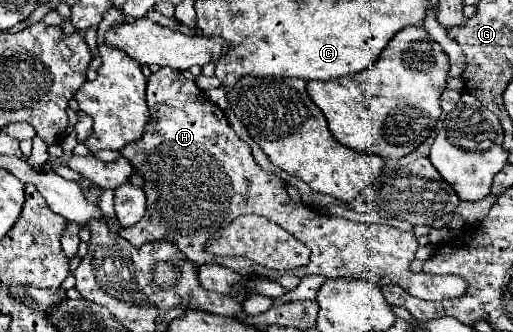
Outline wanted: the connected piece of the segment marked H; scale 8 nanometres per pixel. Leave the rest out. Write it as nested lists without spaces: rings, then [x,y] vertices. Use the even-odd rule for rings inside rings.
[[[162,67],[152,73],[148,79],[146,101],[154,119],[146,125],[146,131],[138,141],[122,149],[122,155],[132,163],[134,171],[144,177],[144,193],[148,199],[144,217],[136,225],[118,231],[134,247],[170,239],[170,243],[174,243],[196,267],[218,263],[240,275],[280,279],[284,271],[266,269],[246,257],[222,257],[206,251],[206,241],[214,231],[230,225],[230,221],[240,215],[254,213],[278,223],[312,251],[310,263],[296,269],[298,277],[324,275],[328,279],[368,279],[378,285],[400,285],[410,295],[426,301],[452,299],[466,291],[466,281],[456,275],[410,273],[408,265],[418,249],[412,231],[400,231],[378,223],[358,223],[344,217],[328,217],[306,205],[294,205],[286,185],[254,161],[248,143],[240,141],[222,109],[210,103],[196,83],[184,77],[182,71]]]

